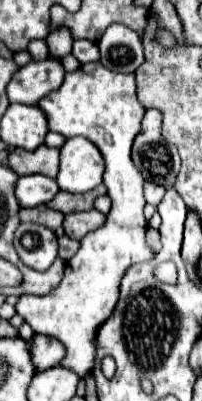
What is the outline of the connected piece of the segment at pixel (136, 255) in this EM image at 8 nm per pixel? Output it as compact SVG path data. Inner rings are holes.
M102 62L82 64L76 72L68 72L62 86L44 96L38 106L46 114L52 132L66 138L86 136L98 146L105 162L104 186L112 200L106 222L80 240L80 250L66 264L58 288L44 296L20 296L16 304L16 312L36 334L52 336L66 346L66 356L60 364L78 376L84 376L90 372L90 366L94 366L94 334L118 302L118 288L124 272L136 262L154 260L154 250L148 248L144 238L144 178L130 158L130 148L140 132L146 110L136 98L136 76L112 72L102 66Z

